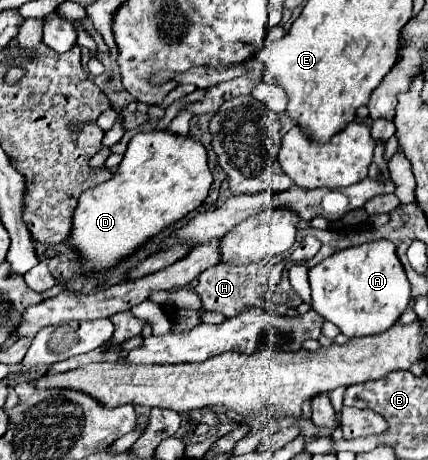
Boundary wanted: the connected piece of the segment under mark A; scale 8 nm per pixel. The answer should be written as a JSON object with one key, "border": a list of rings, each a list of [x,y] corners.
{"border":[[[375,240],[335,252],[309,270],[309,284],[313,296],[311,308],[333,322],[347,338],[385,332],[411,302],[409,280],[389,240]]]}

